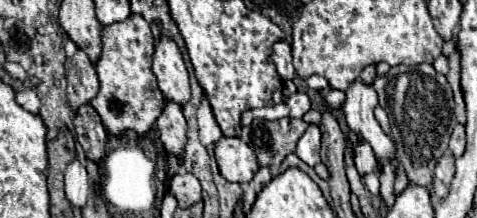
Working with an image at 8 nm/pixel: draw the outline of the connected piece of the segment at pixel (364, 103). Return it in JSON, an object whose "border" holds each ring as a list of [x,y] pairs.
{"border":[[[361,78],[353,80],[353,84],[345,90],[343,112],[345,112],[347,126],[371,144],[371,148],[379,160],[379,166],[381,166],[381,164],[385,164],[385,160],[393,158],[395,146],[393,146],[391,138],[381,130],[379,122],[373,116],[373,110],[377,104],[379,104],[377,92],[373,90],[373,86],[365,84]]]}

